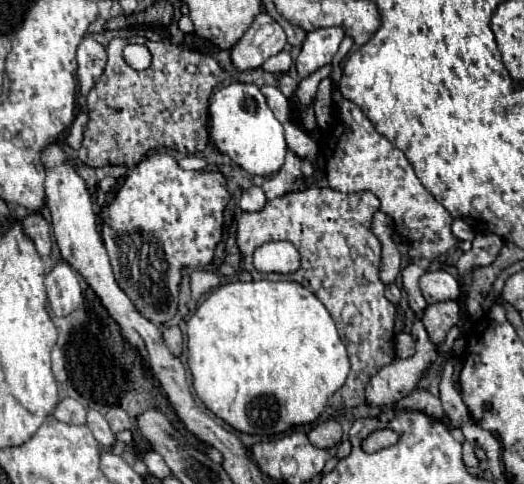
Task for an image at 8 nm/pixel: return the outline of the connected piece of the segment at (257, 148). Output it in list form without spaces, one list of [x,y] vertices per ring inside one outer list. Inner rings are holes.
[[[232,82],[218,88],[210,100],[208,136],[220,154],[230,156],[238,166],[256,176],[272,176],[280,170],[286,156],[284,128],[266,106],[266,98],[254,84]]]

